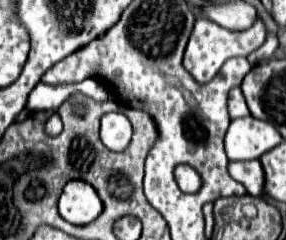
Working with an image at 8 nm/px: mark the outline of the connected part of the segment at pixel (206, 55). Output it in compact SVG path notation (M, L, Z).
M260 17L246 31L228 31L208 19L196 19L196 25L192 29L192 35L184 53L184 67L198 83L206 83L220 71L224 61L232 57L248 57L252 51L256 51L264 43L264 39L266 39L266 29Z

